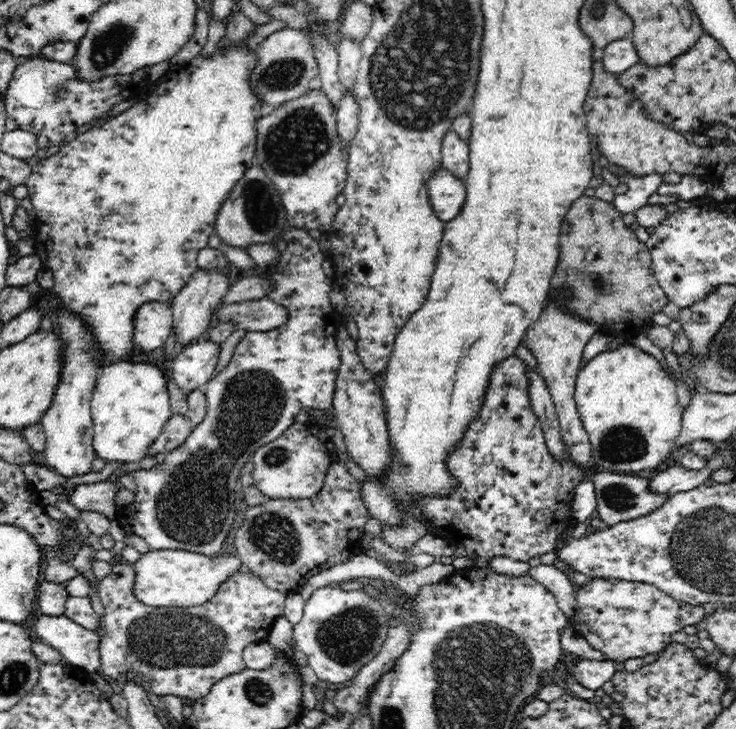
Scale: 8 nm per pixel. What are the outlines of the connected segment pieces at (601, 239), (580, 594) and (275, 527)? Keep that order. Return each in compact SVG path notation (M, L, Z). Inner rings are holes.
M595 197L578 198L562 222L559 248L559 261L550 283L551 290L558 290L562 286L573 288L575 295L565 300L565 308L572 314L592 321L599 328L598 331L627 340L641 333L650 321L650 316L668 304L669 298L654 276L649 248L638 241L635 226L624 224L623 215L612 203Z
M596 576L589 578L575 595L578 608L570 616L570 625L592 648L604 652L606 659L620 665L629 658L660 653L672 642L674 633L705 620L702 607L678 603L653 584Z
M335 458L327 469L324 484L316 496L268 498L261 505L249 506L245 512L245 519L235 534L234 546L244 569L260 577L268 588L289 595L298 592L311 576L362 554L367 517L366 507L360 499L360 483L347 470L345 464Z

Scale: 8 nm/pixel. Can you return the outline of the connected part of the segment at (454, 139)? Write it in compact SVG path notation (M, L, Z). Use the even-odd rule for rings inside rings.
M448 128L441 144L441 164L458 178L465 180L468 174L469 144L455 130Z

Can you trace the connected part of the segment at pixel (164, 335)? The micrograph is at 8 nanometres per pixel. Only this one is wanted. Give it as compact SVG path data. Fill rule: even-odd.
M146 302L134 314L133 342L144 350L160 348L173 332L172 309L167 302Z

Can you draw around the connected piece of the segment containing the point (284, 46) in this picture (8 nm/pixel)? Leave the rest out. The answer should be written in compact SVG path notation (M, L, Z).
M285 27L256 44L252 53L256 66L248 74L248 85L260 103L273 108L302 96L310 88L310 80L318 75L314 49L304 31Z

